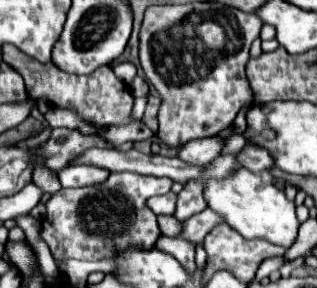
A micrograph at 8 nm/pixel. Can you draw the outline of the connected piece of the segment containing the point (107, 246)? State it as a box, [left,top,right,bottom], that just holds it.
[42,171,172,261]

